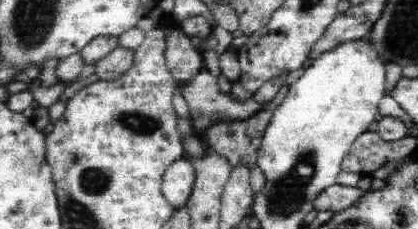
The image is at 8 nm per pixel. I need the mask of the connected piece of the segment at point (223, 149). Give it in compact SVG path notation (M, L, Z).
M269 107L247 120L223 122L212 126L204 138L208 151L224 156L232 168L242 164L253 170L263 132L273 116L274 109Z

